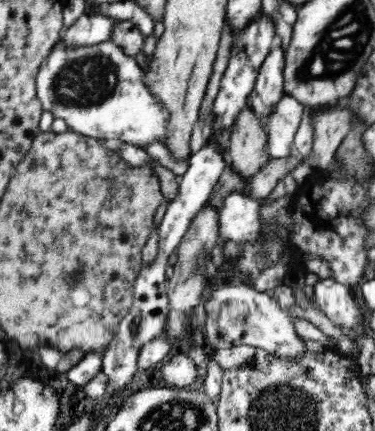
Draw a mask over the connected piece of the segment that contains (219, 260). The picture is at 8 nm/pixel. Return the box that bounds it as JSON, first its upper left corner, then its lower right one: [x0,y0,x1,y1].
[210,180,286,270]

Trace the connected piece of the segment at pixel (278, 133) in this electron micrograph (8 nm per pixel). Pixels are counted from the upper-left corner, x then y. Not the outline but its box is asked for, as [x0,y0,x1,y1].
[266,95,304,160]

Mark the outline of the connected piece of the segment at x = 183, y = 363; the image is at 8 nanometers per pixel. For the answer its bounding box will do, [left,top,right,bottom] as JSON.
[161,353,199,388]

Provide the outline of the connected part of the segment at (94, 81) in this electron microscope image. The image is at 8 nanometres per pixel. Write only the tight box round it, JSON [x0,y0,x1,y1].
[35,34,168,147]

